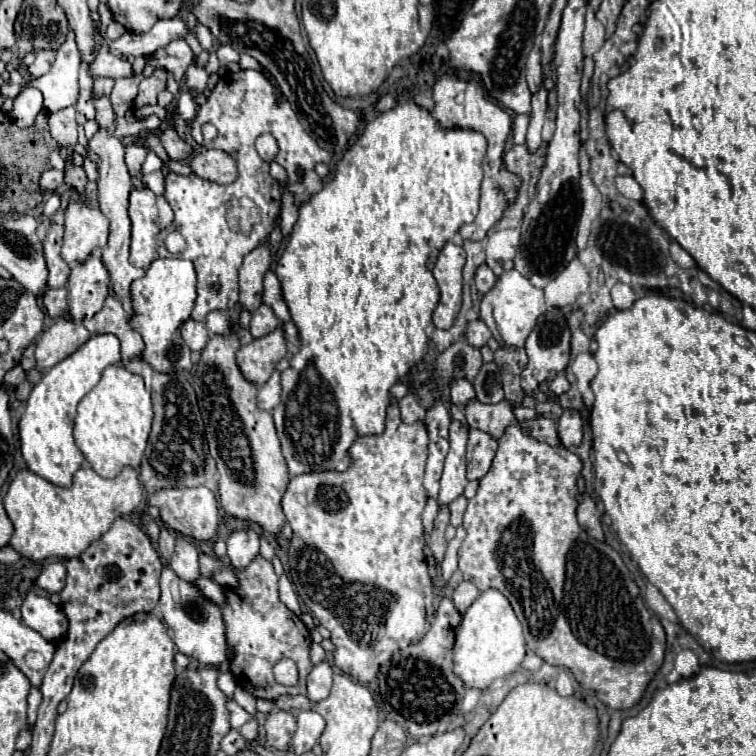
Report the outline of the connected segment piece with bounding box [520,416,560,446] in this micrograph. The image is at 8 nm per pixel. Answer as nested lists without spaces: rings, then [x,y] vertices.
[[[540,416],[536,420],[526,420],[526,422],[520,422],[524,428],[528,428],[532,432],[532,436],[540,442],[546,442],[550,446],[560,446],[560,440],[558,440],[558,426],[556,426],[556,420],[554,418],[546,418],[546,416]]]

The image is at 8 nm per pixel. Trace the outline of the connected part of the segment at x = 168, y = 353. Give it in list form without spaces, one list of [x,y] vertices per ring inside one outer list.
[[[156,258],[146,270],[144,278],[132,284],[132,302],[136,314],[130,320],[130,326],[138,330],[144,338],[146,362],[164,374],[190,370],[190,348],[180,336],[180,326],[190,318],[196,300],[196,272],[188,260],[182,258]]]

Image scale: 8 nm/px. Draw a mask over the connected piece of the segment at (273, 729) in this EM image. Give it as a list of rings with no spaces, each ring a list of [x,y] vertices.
[[[274,710],[268,714],[264,728],[266,728],[268,746],[284,752],[290,748],[290,740],[294,736],[294,728],[296,728],[296,718],[290,712]]]

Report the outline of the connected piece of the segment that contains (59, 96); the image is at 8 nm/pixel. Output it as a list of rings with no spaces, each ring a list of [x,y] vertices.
[[[68,32],[66,42],[58,48],[56,62],[52,64],[50,72],[42,78],[30,82],[44,94],[44,108],[48,112],[58,112],[76,104],[78,100],[78,66],[80,66],[80,52],[74,42],[74,32]]]

